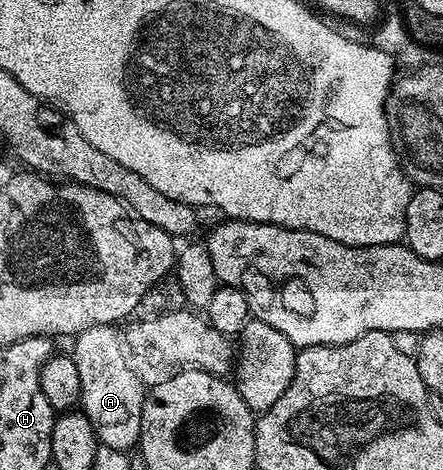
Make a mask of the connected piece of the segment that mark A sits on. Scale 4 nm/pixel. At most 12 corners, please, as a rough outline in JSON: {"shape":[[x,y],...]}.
{"shape":[[107,324],[74,338],[80,406],[100,444],[139,442],[146,386]]}

